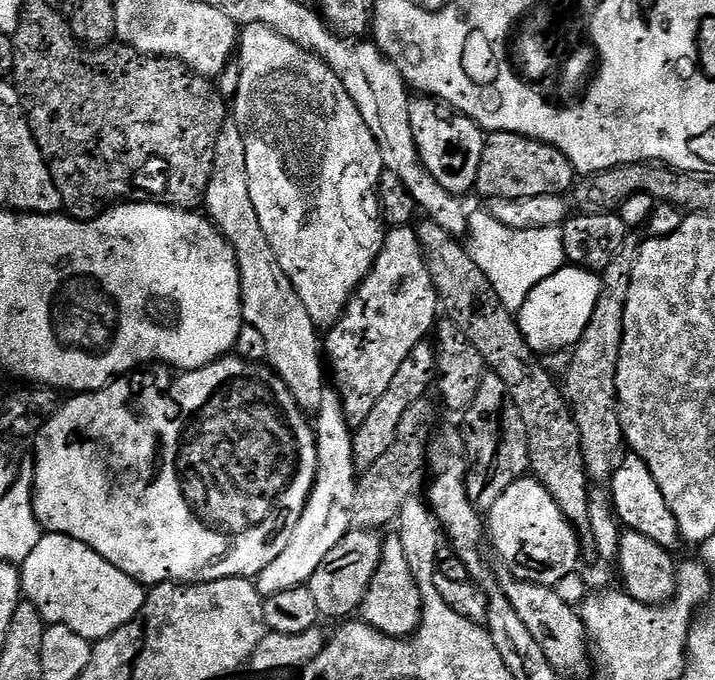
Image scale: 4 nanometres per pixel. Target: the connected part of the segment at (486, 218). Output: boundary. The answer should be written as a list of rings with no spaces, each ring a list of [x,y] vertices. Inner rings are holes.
[[[488,210],[473,211],[469,215],[466,247],[474,262],[478,262],[478,270],[490,278],[490,286],[494,286],[494,294],[498,294],[502,306],[514,314],[520,313],[522,302],[530,298],[530,290],[534,290],[538,282],[546,282],[550,274],[566,264],[560,228],[514,230],[495,220]]]

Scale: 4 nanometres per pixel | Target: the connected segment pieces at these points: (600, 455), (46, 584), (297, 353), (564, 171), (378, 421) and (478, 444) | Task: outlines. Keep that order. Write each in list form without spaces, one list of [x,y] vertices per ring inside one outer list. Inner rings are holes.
[[[629,238],[622,250],[618,250],[614,262],[604,268],[600,276],[598,306],[594,306],[590,326],[586,326],[571,353],[572,361],[568,364],[564,380],[562,376],[564,394],[572,407],[572,417],[576,419],[578,434],[582,438],[584,461],[593,481],[611,481],[617,466],[616,452],[623,453],[626,448],[624,431],[620,425],[620,403],[616,397],[616,371],[624,337],[626,297],[630,295],[630,278],[634,274],[634,262],[638,262],[639,253],[640,244]]]
[[[41,535],[38,546],[20,568],[24,596],[40,611],[48,624],[70,626],[74,634],[82,634],[95,642],[114,634],[130,622],[144,604],[145,589],[139,580],[130,578],[99,556],[90,546],[69,536]]]
[[[234,122],[224,123],[218,134],[216,161],[203,207],[208,219],[220,229],[236,251],[243,323],[257,328],[263,335],[268,367],[279,374],[282,382],[286,382],[298,406],[305,413],[314,414],[320,408],[326,391],[322,336],[310,314],[306,314],[306,306],[302,306],[302,298],[298,298],[298,290],[294,290],[286,270],[278,266],[278,258],[274,258],[274,250],[270,250],[266,234],[262,234],[262,222],[258,222],[258,214],[254,214],[254,202],[250,202],[250,178],[246,178],[246,142],[242,138],[242,130]]]
[[[493,132],[484,141],[482,166],[478,166],[475,191],[481,192],[488,202],[538,198],[542,194],[564,196],[573,191],[577,183],[576,168],[553,144],[531,140],[529,136],[513,132]]]
[[[429,341],[419,343],[410,352],[409,357],[402,362],[401,369],[394,374],[390,386],[386,389],[386,394],[378,398],[378,403],[374,405],[374,410],[364,419],[362,426],[358,426],[352,433],[352,453],[357,469],[363,470],[374,466],[390,446],[394,446],[395,434],[404,415],[414,402],[425,397],[435,385],[437,370],[437,360],[435,345]]]
[[[485,374],[482,378],[478,394],[474,394],[474,402],[463,413],[462,420],[464,449],[468,452],[468,497],[480,513],[487,514],[494,502],[498,502],[514,482],[525,479],[529,471],[526,422],[522,422],[522,414],[518,414],[506,382],[494,374]]]

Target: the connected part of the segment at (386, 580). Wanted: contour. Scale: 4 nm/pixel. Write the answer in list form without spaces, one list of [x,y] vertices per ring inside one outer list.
[[[391,535],[383,537],[378,570],[374,570],[374,578],[370,578],[370,586],[366,590],[358,612],[359,615],[364,615],[361,616],[363,623],[382,634],[411,636],[420,625],[422,598],[414,582],[414,574],[410,574],[410,562],[406,562],[406,549],[402,547],[399,535]]]

